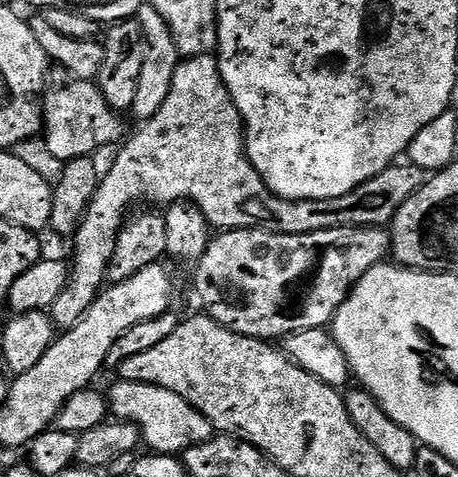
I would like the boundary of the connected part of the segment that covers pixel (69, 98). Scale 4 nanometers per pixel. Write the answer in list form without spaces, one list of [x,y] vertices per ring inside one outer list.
[[[75,78],[65,79],[65,84],[49,87],[42,97],[44,105],[44,126],[42,139],[55,157],[65,162],[83,156],[95,157],[99,148],[107,144],[119,145],[125,139],[124,124],[121,113],[115,112],[106,102],[106,98],[100,93],[99,87],[90,80],[77,80]]]

